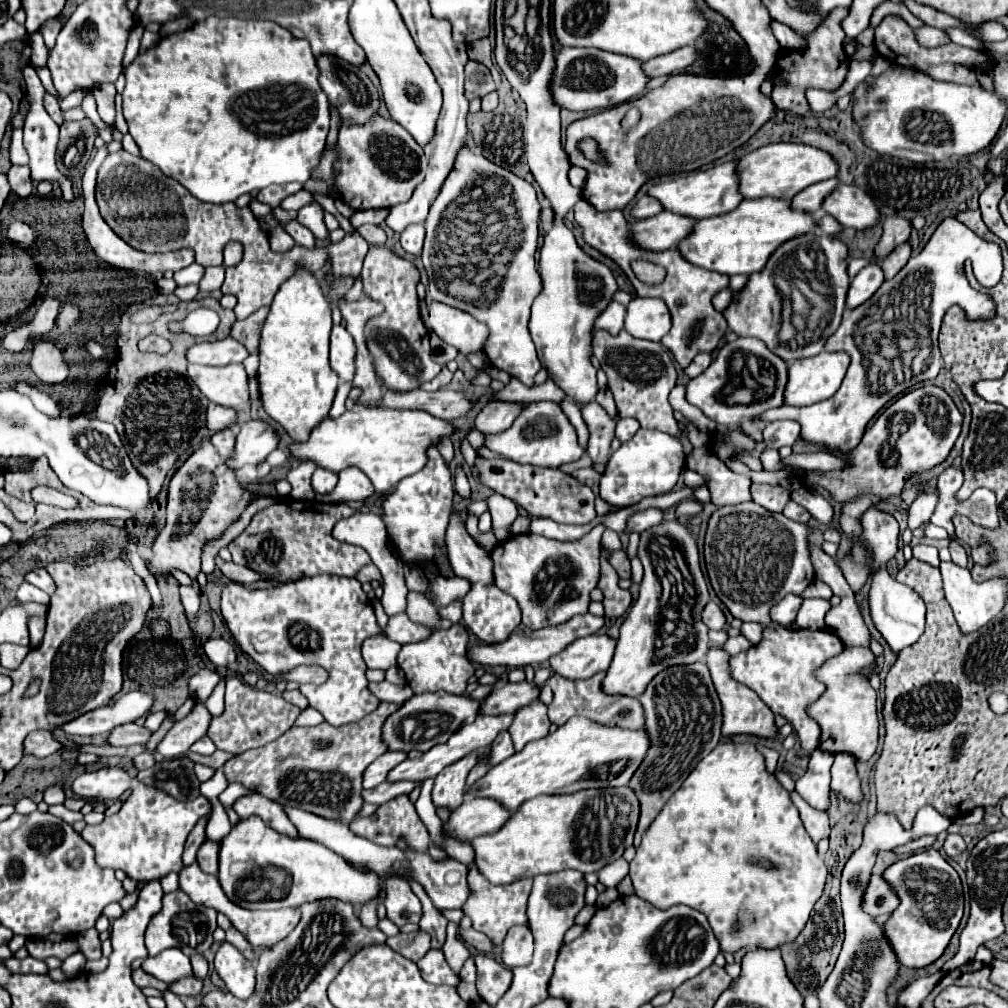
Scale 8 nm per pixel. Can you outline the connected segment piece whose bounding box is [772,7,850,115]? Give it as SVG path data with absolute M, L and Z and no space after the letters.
M836 7L828 19L824 21L824 25L808 39L808 49L800 51L788 51L788 49L780 49L778 55L778 69L780 75L784 77L786 85L776 85L772 91L772 103L782 109L782 111L790 111L796 115L804 115L810 111L808 103L806 103L806 89L822 89L822 91L836 91L848 73L848 55L842 49L842 41L844 41L844 31L840 27L840 21L846 17L846 9Z

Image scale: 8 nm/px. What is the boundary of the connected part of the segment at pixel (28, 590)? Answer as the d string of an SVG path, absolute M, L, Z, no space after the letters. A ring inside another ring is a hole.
M22 583L20 589L18 589L18 601L26 603L26 601L34 601L34 603L42 603L42 605L48 605L48 593L44 593L42 589L34 587L32 583Z

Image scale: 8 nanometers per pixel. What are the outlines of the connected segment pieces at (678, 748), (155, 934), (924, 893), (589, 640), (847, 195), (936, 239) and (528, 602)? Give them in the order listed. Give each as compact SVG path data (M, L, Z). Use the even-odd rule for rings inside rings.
M702 661L684 667L668 667L658 673L640 697L640 703L644 707L646 731L650 731L652 747L642 767L630 779L630 787L634 787L642 807L638 825L650 825L672 793L682 785L690 769L720 743L722 709L710 671Z
M176 889L174 893L166 893L162 899L162 911L154 915L154 919L148 923L148 929L146 929L148 957L156 957L160 951L170 949L170 947L182 949L182 953L188 957L204 953L212 945L214 929L216 929L216 911L214 909L192 903L190 897L182 889Z
M930 847L928 851L916 853L908 859L890 865L884 871L884 875L900 897L898 909L884 925L886 937L890 939L890 945L894 945L898 961L912 969L920 969L934 963L948 947L962 919L964 897L962 897L962 883L958 873L936 849ZM910 869L920 869L920 871L914 873L912 877Z
M594 633L574 641L570 647L550 659L550 667L568 679L586 679L606 671L614 655L616 639L606 633Z
M856 185L838 187L838 191L826 199L822 209L828 215L836 217L840 225L852 227L856 231L866 231L880 223L880 211L874 205L872 197Z
M948 217L938 225L938 229L934 231L934 235L926 243L926 247L916 257L910 257L910 261L902 267L902 271L896 277L892 277L890 281L884 281L884 285L876 291L876 295L874 295L874 299L870 299L870 303L862 303L862 307L856 307L856 309L850 309L850 307L844 309L842 325L838 327L838 331L834 335L830 335L830 339L824 345L826 351L844 351L850 355L850 367L848 367L848 373L846 373L844 383L838 389L838 393L832 395L828 401L820 401L820 403L808 405L808 407L782 405L778 409L770 409L770 411L758 415L752 421L768 421L770 423L776 419L794 419L802 425L800 437L806 441L826 443L830 449L844 449L844 451L854 447L862 439L868 421L884 407L884 403L902 395L904 391L910 391L918 383L934 379L938 375L938 371L942 369L942 357L938 351L938 331L942 325L942 317L946 315L946 311L952 305L958 305L960 309L964 309L968 321L976 321L976 319L990 321L996 317L996 303L992 301L992 297L978 293L976 289L970 287L970 283L964 275L966 259L970 259L974 263L974 275L980 281L980 285L996 285L1000 281L1000 275L1002 275L1000 245L984 243L984 239L980 239L976 233L966 229L954 217Z
M600 523L578 541L556 541L542 535L514 535L498 543L490 557L494 561L496 585L516 595L522 609L522 623L530 629L560 625L574 615L586 613L590 591L600 579L600 547L596 541L606 527Z

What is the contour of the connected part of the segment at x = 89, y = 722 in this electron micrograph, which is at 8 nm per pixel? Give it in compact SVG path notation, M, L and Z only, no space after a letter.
M130 691L118 699L114 705L98 707L86 715L62 725L60 729L68 735L106 735L114 727L124 723L134 723L140 717L146 717L154 705L154 695L144 691Z

